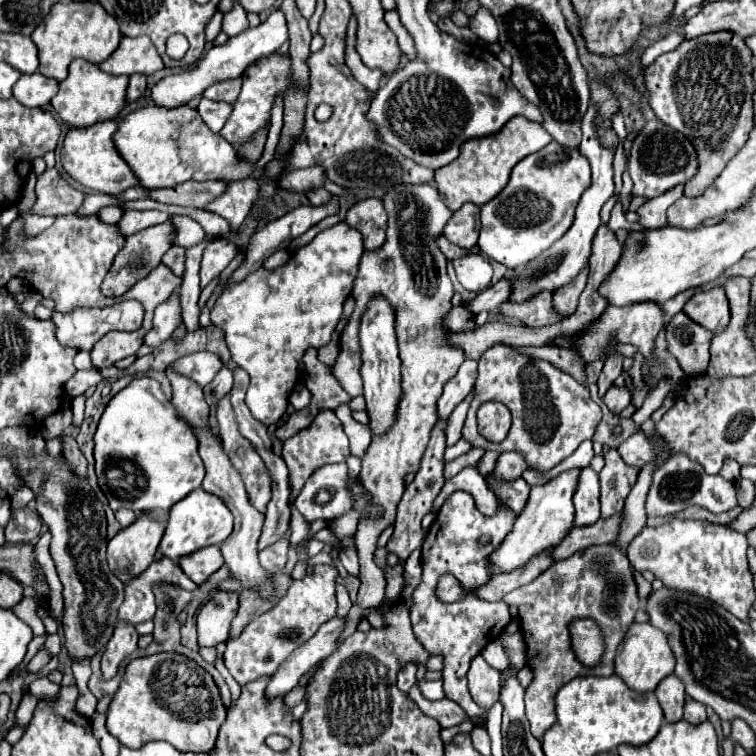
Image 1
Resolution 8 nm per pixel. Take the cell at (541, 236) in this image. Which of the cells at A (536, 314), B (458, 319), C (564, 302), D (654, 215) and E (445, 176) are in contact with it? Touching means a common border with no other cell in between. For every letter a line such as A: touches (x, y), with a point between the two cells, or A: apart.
A: apart
B: apart
C: apart
D: apart
E: touches (513, 168)

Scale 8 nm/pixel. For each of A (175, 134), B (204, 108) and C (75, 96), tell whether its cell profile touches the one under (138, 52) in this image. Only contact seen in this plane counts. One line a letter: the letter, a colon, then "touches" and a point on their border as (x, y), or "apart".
A: apart
B: apart
C: touches (112, 73)

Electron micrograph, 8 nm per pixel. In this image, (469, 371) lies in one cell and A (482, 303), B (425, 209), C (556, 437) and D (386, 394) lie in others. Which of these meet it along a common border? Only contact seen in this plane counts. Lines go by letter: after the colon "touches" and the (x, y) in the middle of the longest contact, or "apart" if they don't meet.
A: apart
B: touches (443, 386)
C: touches (476, 376)
D: apart

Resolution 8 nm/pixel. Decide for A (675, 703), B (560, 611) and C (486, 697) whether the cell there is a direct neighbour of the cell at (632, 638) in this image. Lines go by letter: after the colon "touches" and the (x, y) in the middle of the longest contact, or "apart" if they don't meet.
A: touches (662, 680)
B: touches (619, 644)
C: apart

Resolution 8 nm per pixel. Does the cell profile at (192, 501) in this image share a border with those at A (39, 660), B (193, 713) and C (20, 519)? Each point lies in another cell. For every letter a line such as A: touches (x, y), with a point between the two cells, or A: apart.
A: apart
B: apart
C: apart

